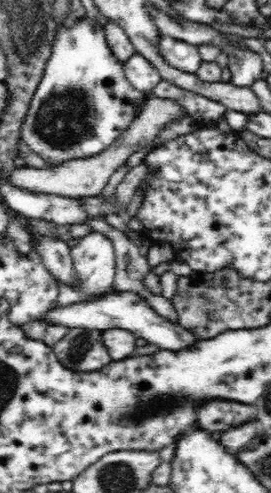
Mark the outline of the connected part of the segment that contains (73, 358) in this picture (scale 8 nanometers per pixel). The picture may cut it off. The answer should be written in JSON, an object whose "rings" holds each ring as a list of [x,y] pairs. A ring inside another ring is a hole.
{"rings":[[[69,328],[68,334],[54,344],[54,354],[66,368],[92,372],[112,361],[102,340],[102,331]]]}

